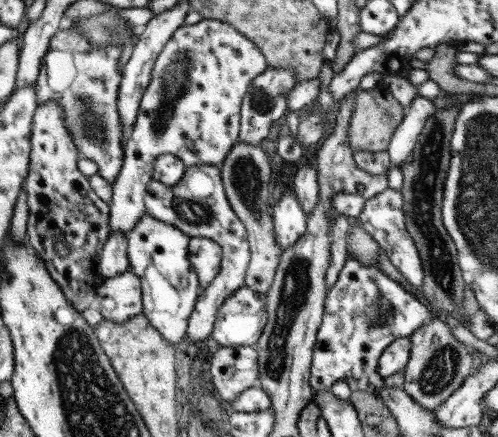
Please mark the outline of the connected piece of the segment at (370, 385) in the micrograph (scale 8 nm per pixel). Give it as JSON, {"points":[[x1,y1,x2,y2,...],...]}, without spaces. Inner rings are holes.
{"points":[[347,257,338,279,326,293,322,323,316,336,310,367,310,386,314,391,330,390,336,381,346,379,352,392,366,391,379,396,384,379,378,374,377,368,383,350,397,339,410,338,419,327,439,318,443,317,431,311,418,293,407,290,387,277,380,267,365,267,357,259]]}

